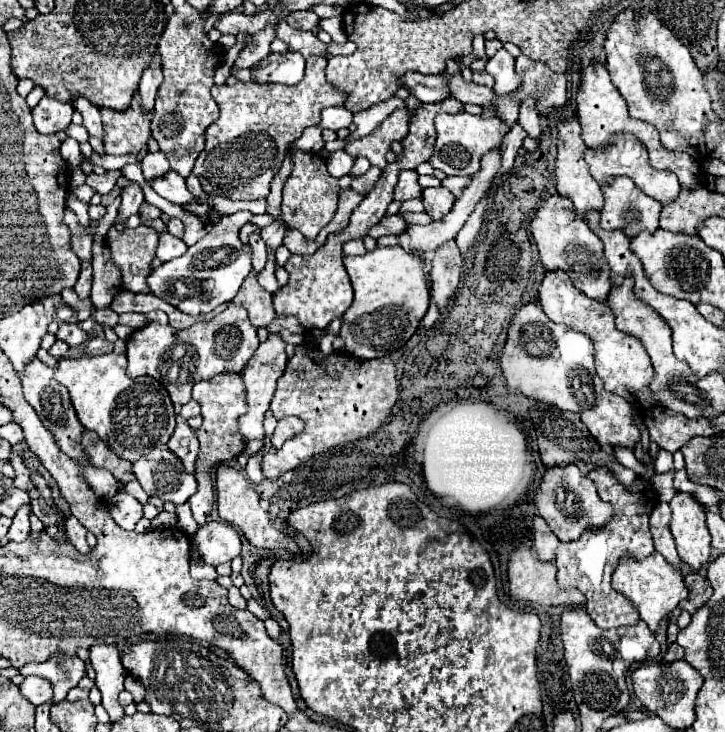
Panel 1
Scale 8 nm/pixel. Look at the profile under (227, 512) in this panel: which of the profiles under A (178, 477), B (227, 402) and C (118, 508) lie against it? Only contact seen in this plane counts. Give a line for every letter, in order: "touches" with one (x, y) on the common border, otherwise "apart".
A: apart
B: touches (214, 492)
C: apart

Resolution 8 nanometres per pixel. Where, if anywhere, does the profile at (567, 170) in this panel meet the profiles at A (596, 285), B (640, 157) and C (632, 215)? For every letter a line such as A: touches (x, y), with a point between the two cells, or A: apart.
A: touches (573, 206)
B: touches (588, 168)
C: touches (602, 196)

